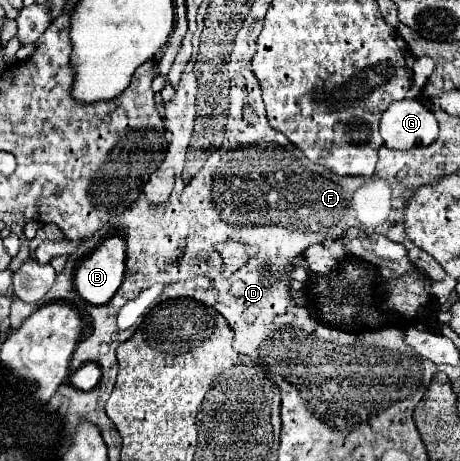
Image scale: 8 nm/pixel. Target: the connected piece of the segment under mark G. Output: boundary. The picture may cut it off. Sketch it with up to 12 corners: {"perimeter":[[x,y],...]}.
{"perimeter":[[413,98],[393,102],[381,118],[387,148],[429,146],[435,114]]}

